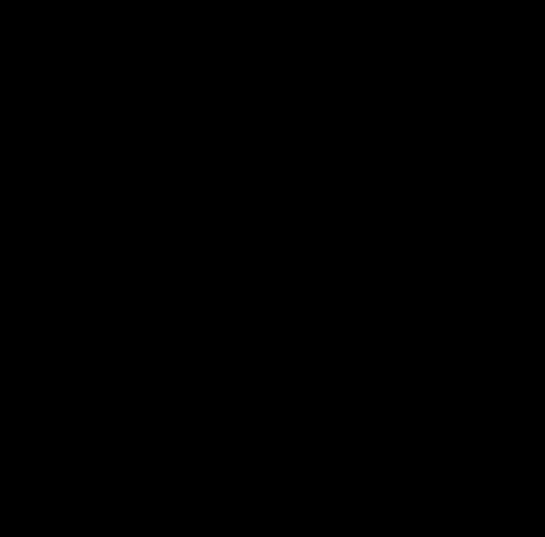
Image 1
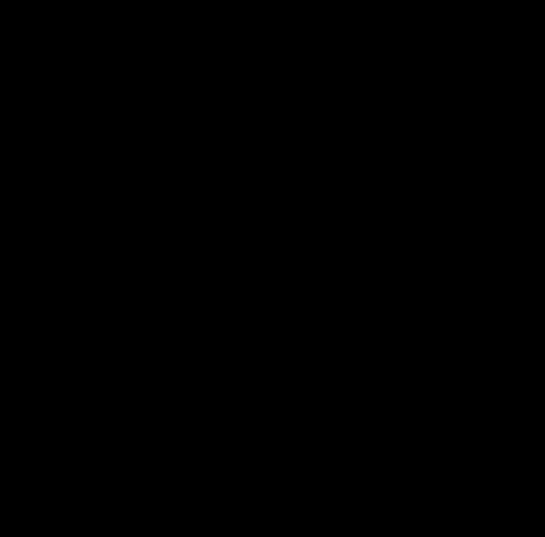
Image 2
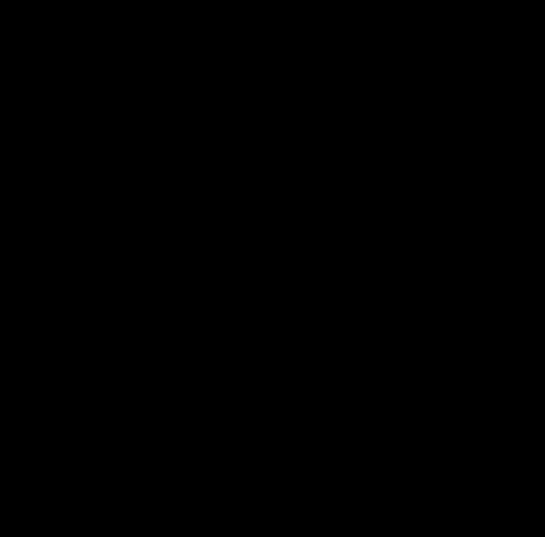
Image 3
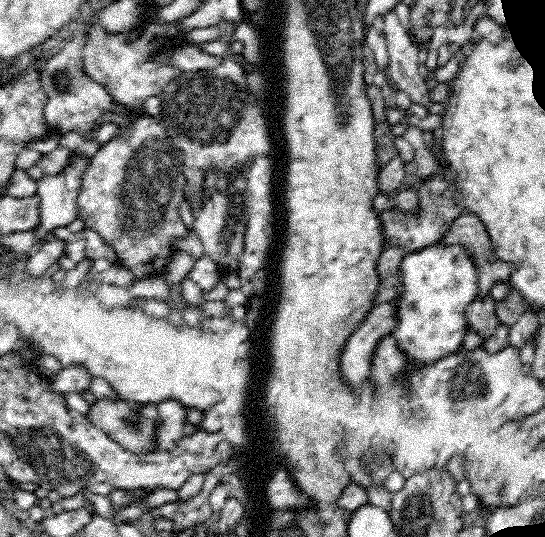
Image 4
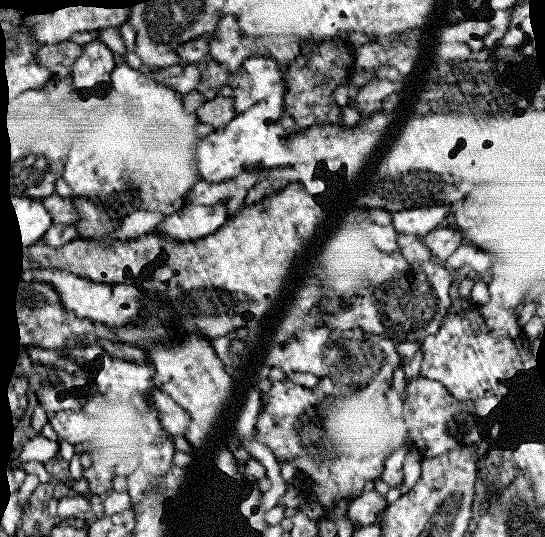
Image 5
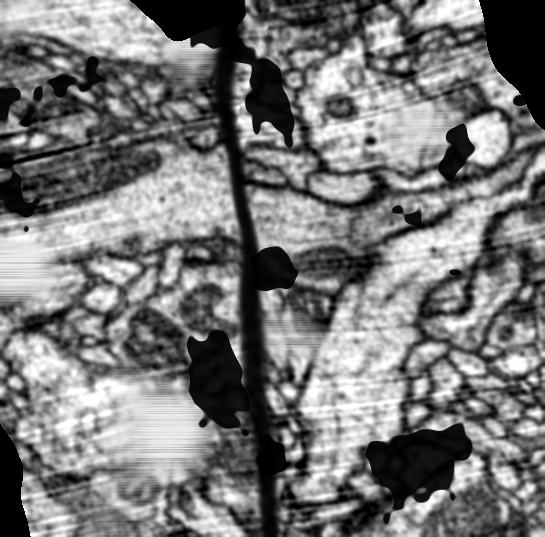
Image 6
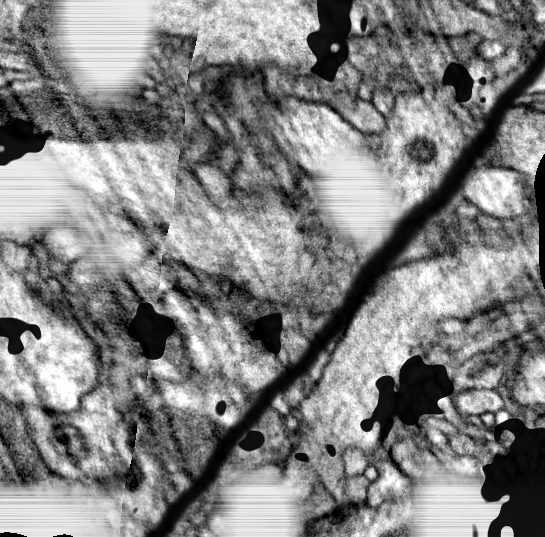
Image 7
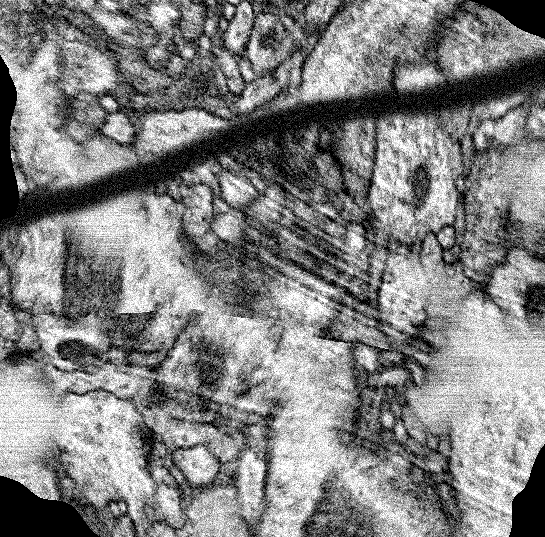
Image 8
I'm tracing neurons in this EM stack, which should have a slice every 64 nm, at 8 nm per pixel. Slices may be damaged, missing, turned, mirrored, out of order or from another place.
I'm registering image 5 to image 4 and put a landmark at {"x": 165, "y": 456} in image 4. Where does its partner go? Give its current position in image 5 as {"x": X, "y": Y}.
{"x": 161, "y": 481}

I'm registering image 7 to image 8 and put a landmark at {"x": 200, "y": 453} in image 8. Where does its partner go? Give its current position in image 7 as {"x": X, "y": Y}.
{"x": 74, "y": 249}

